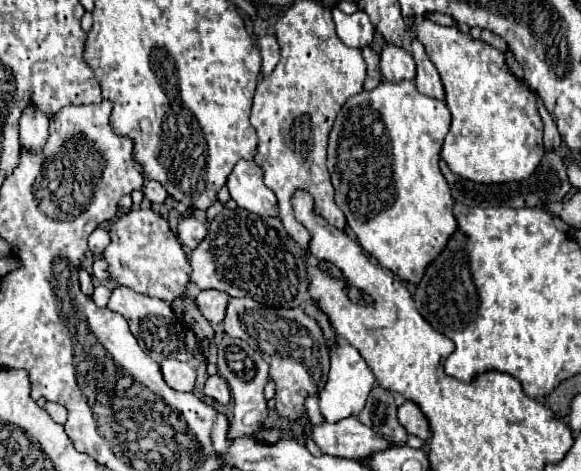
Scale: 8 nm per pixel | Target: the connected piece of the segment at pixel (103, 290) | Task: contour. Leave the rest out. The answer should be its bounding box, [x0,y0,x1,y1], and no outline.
[92,285,110,307]

